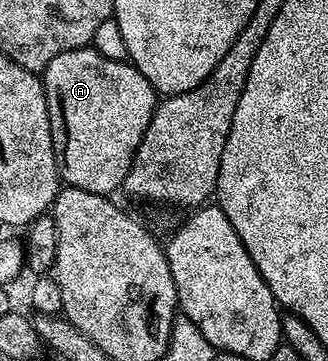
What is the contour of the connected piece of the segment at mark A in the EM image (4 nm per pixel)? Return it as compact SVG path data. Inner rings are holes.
M91 48L54 56L54 60L50 60L50 64L42 71L42 81L61 183L105 196L111 195L111 190L119 191L130 172L134 152L138 144L142 144L142 136L150 124L152 113L156 111L158 91L135 66L128 62L106 60L106 56Z

